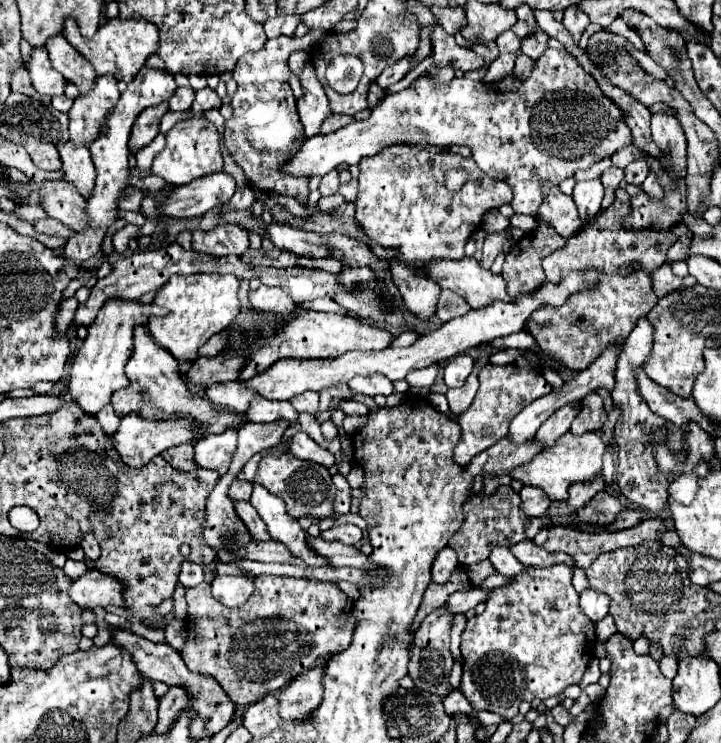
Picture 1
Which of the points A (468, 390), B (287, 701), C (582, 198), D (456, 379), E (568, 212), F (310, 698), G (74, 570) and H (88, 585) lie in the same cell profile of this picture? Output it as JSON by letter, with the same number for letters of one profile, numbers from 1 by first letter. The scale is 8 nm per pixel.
{"A":1,"B":2,"C":3,"D":4,"E":5,"F":2,"G":6,"H":7}

